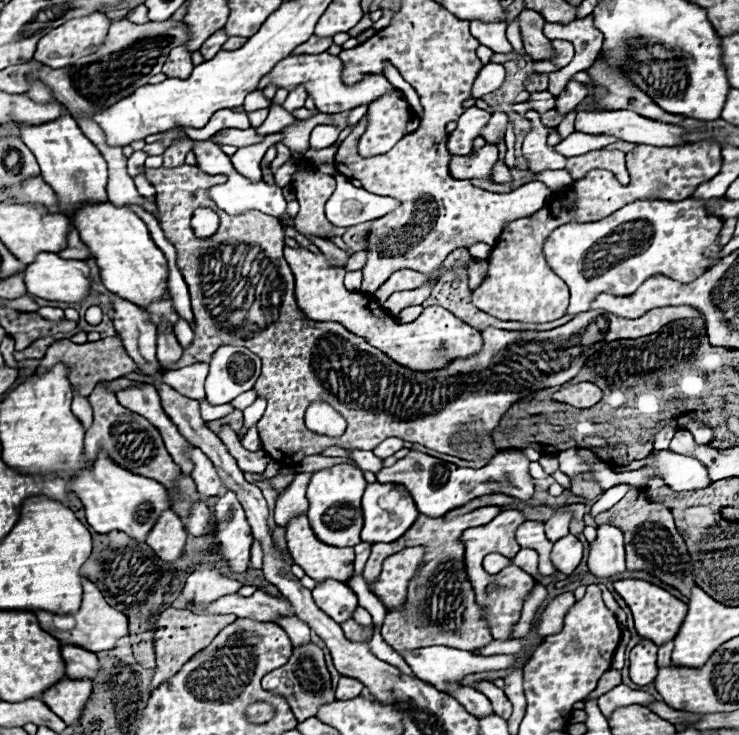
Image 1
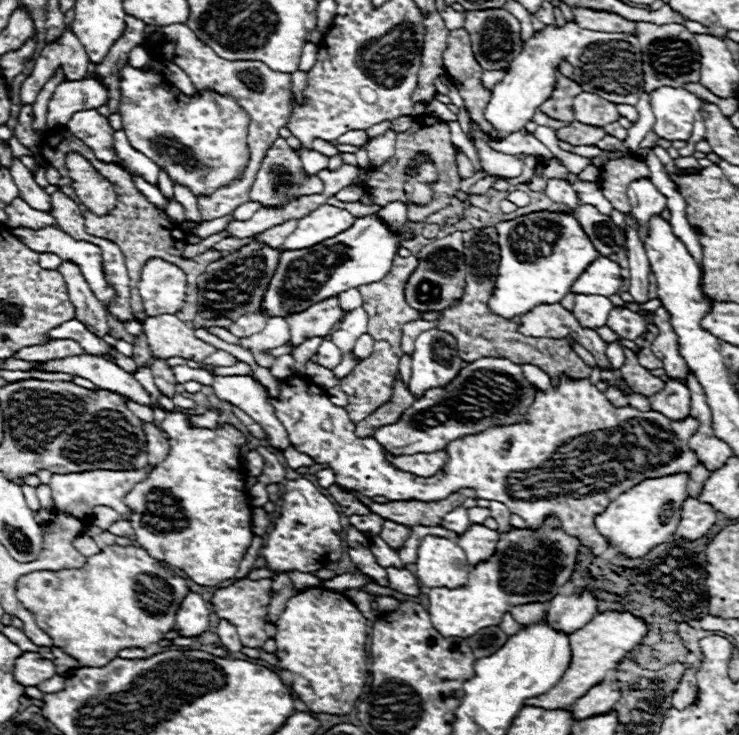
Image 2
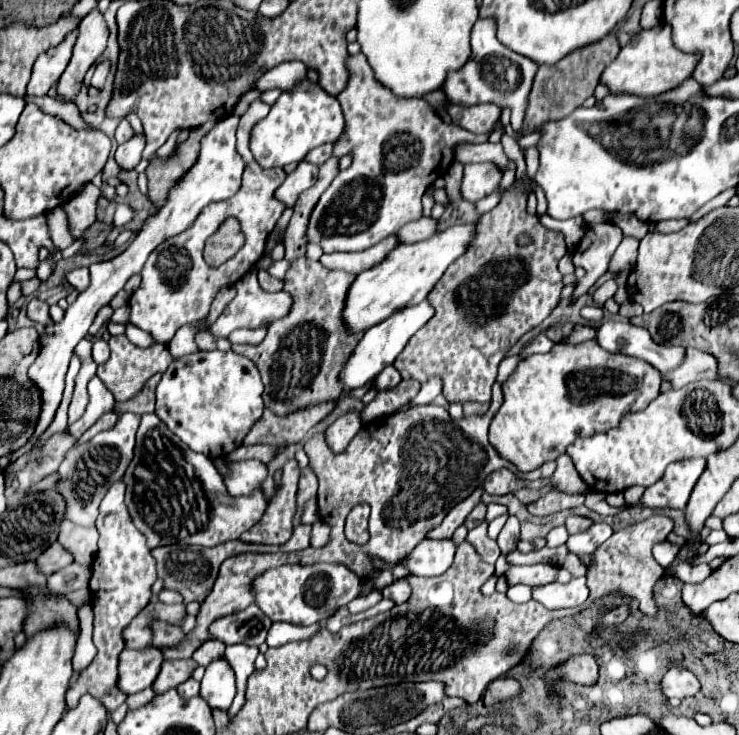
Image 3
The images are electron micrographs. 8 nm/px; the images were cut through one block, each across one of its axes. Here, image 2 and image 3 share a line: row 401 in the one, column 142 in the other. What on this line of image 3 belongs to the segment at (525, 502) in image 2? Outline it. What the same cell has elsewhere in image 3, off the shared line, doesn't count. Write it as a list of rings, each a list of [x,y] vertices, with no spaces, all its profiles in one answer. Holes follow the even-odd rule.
[[[256,98],[250,104],[250,108],[244,112],[244,116],[240,117],[236,132],[236,150],[244,158],[244,164],[246,164],[244,182],[242,182],[240,190],[224,202],[208,204],[198,214],[198,218],[194,220],[194,224],[188,230],[164,240],[148,256],[148,260],[144,264],[142,284],[130,298],[130,324],[138,326],[140,330],[150,332],[154,336],[154,340],[160,344],[168,344],[172,340],[172,336],[176,334],[176,330],[182,328],[184,324],[198,322],[198,320],[206,318],[210,304],[216,298],[218,290],[222,286],[230,286],[230,284],[238,282],[264,256],[268,234],[284,210],[282,202],[274,200],[274,190],[286,178],[286,172],[282,168],[264,170],[254,160],[254,156],[248,148],[248,140],[250,140],[254,124],[262,120],[262,116],[266,116],[268,112],[270,112],[270,106],[266,102],[262,102],[260,98]],[[228,216],[234,216],[240,220],[240,224],[244,224],[242,232],[246,236],[246,244],[242,246],[242,250],[234,258],[230,258],[222,266],[214,268],[214,266],[208,266],[204,260],[204,242],[210,234],[214,234],[218,230],[218,226]],[[114,482],[108,488],[100,504],[100,516],[96,520],[96,528],[100,532],[100,542],[98,542],[98,554],[92,564],[90,592],[94,598],[94,604],[92,604],[94,606],[94,646],[98,648],[98,656],[92,660],[92,664],[86,670],[82,670],[74,688],[68,690],[66,704],[68,708],[74,708],[84,694],[90,694],[96,700],[100,700],[108,712],[114,712],[126,700],[126,694],[118,692],[116,688],[118,654],[124,648],[122,630],[148,604],[152,596],[150,588],[156,582],[156,564],[150,554],[150,548],[146,546],[144,534],[132,524],[132,518],[124,504],[122,482]]]

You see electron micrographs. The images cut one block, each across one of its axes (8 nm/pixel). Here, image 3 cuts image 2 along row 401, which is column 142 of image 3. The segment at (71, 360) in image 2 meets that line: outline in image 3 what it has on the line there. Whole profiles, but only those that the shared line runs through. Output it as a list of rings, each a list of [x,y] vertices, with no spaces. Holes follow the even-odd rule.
[[[134,132],[134,136],[132,136],[128,142],[120,144],[120,146],[116,148],[116,154],[114,154],[116,162],[118,162],[124,170],[134,170],[136,164],[140,162],[140,158],[142,158],[144,144],[146,144],[144,134]]]

